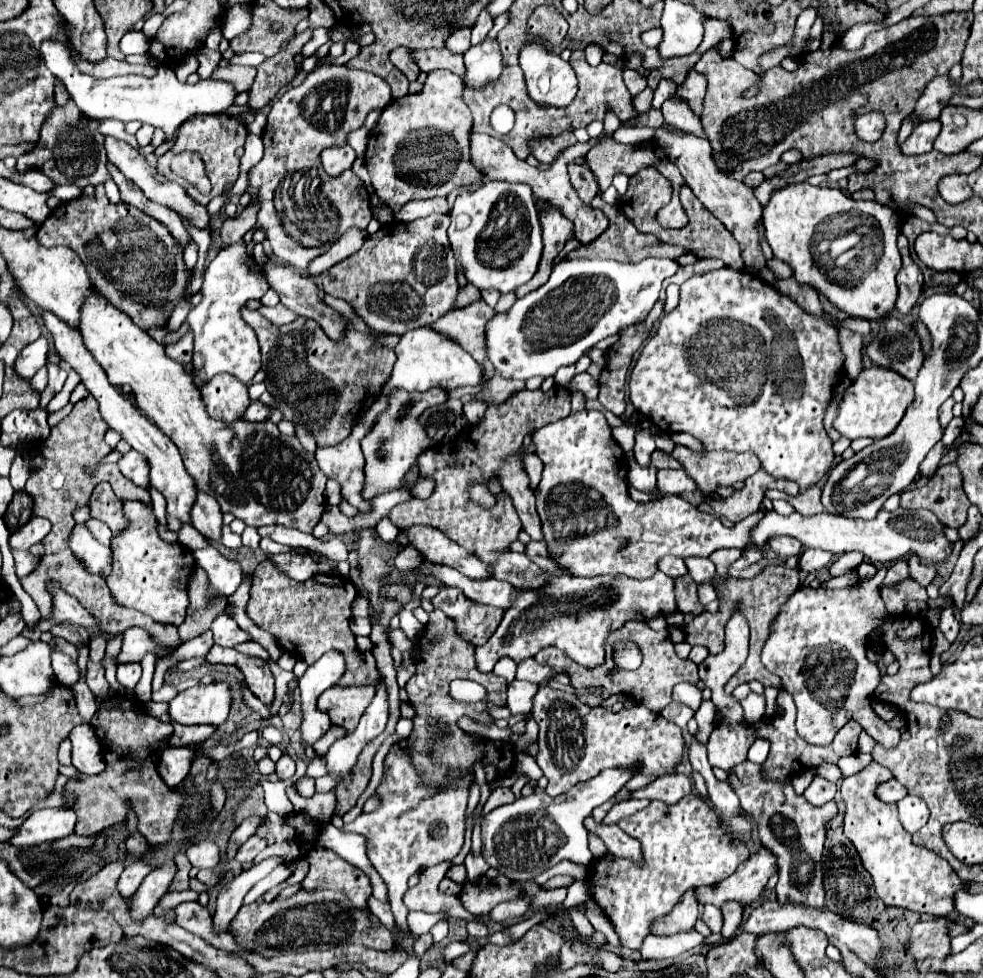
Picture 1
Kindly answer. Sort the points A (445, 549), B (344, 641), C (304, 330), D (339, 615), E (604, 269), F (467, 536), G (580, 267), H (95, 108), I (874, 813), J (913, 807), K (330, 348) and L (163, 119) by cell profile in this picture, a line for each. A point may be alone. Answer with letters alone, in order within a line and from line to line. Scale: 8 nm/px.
A
B D
C K
E G
F
H L
I
J

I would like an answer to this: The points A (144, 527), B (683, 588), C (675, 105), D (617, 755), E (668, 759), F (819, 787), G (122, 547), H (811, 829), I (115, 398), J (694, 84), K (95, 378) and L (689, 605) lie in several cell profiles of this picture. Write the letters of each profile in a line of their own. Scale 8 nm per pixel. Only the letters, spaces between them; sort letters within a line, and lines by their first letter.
A G
B L
C
D E
F
H
I K
J

